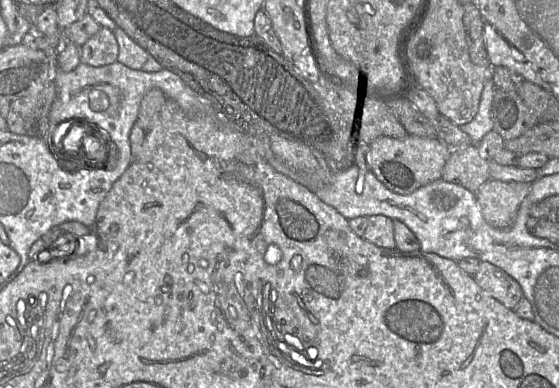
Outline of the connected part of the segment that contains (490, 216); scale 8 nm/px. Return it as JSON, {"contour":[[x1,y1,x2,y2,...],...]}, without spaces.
{"contour":[[489,179,476,193,486,223,495,229,509,228,530,188,531,183]]}

